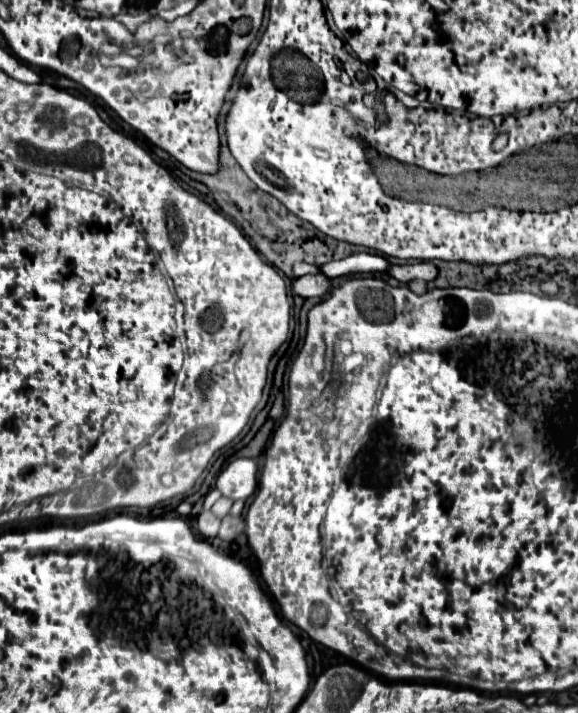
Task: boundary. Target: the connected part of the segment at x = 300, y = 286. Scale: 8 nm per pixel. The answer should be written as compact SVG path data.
M322 271L314 273L314 275L304 275L304 277L298 277L294 281L294 293L300 295L300 297L322 297L324 293L328 293L332 287L332 279L326 277Z

